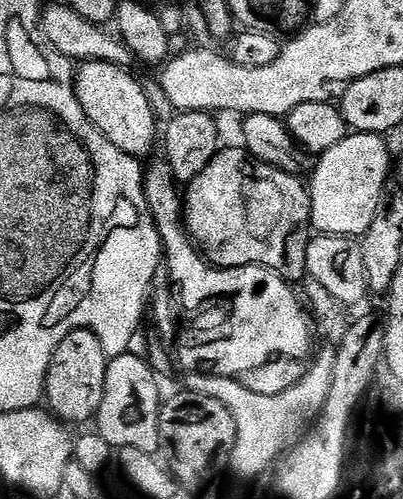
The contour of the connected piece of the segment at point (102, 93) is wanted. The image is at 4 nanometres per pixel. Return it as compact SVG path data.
M83 61L74 75L74 90L84 107L84 115L120 151L139 159L154 149L154 140L160 137L160 121L154 118L154 105L146 89L130 74L129 68L107 61Z

